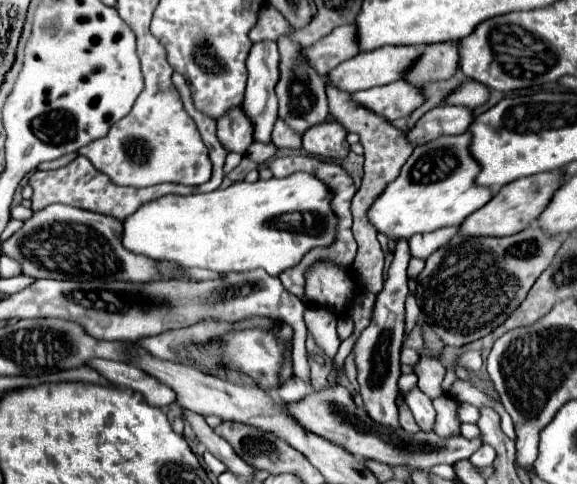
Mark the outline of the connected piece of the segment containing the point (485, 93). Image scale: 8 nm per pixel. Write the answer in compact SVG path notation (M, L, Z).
M466 79L464 83L460 83L452 93L446 95L444 103L448 105L462 105L468 109L476 109L480 105L484 105L490 99L490 89L482 87L480 83Z

